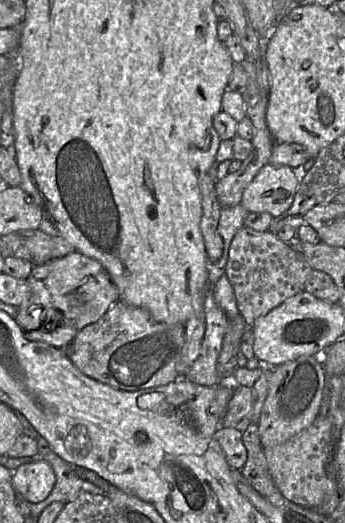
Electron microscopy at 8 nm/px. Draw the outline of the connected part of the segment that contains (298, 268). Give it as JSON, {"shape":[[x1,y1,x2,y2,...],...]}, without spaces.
{"shape":[[248,227,240,228,234,235,225,267,239,312,250,327,258,317,304,291,312,270,303,252,291,249,290,245,280,240,277,234]]}

